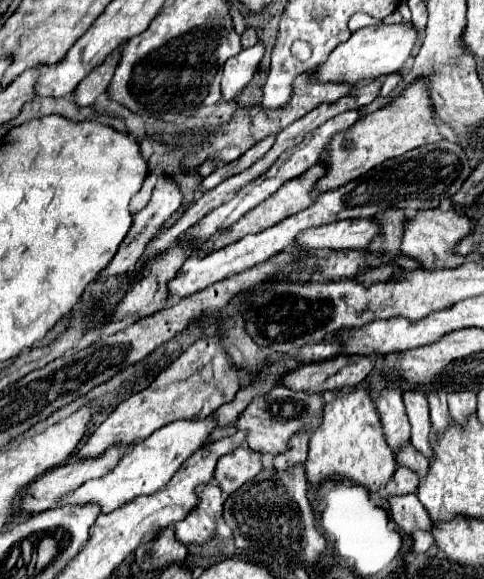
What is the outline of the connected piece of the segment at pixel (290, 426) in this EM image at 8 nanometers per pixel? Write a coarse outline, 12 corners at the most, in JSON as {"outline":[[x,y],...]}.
{"outline":[[276,386],[236,428],[262,454],[282,454],[322,424],[322,394]]}

